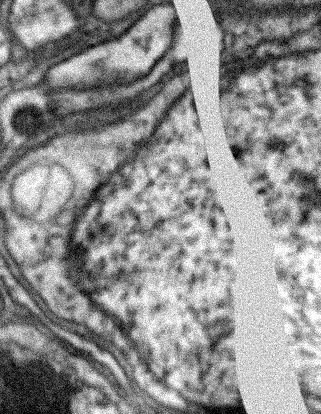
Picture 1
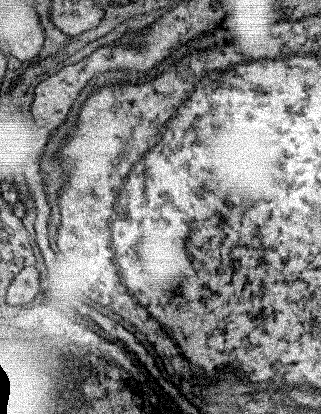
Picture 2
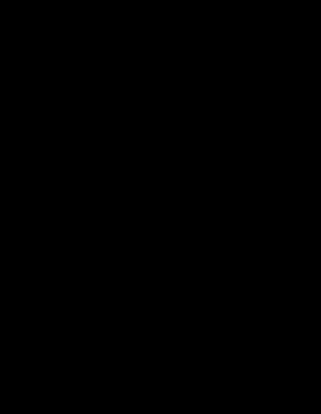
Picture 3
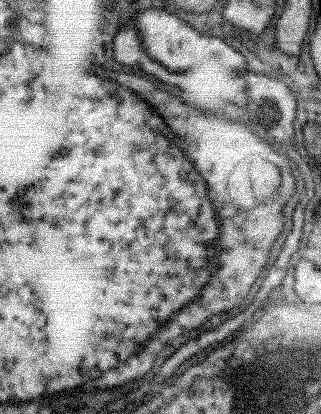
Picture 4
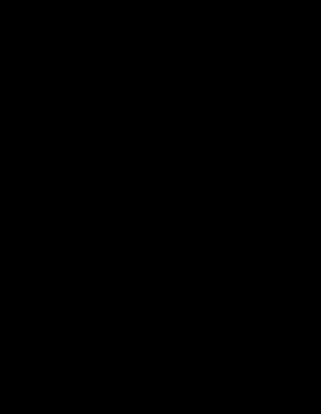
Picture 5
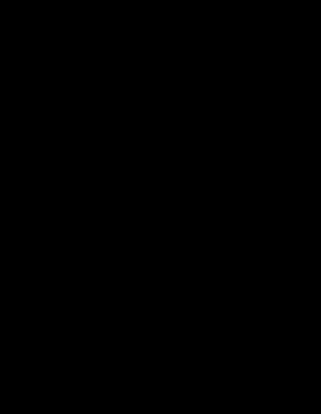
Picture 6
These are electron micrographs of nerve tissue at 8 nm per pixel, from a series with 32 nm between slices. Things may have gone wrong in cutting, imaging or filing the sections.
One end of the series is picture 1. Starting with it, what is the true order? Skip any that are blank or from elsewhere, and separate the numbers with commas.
1, 4, 2

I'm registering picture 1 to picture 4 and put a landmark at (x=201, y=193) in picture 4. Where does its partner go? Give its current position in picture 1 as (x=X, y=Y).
(x=102, y=196)

